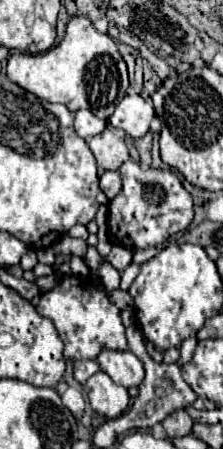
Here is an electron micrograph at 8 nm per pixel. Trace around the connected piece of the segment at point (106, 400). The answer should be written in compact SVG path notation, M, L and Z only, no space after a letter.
M96 372L86 384L84 390L88 394L90 406L106 416L106 418L116 418L120 416L128 404L130 404L130 396L128 390L124 386L118 386L116 382L112 382L112 378L106 372Z

